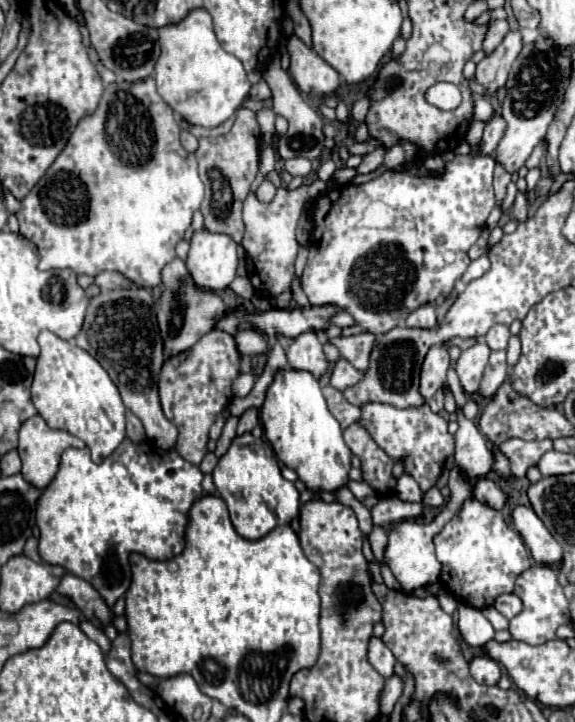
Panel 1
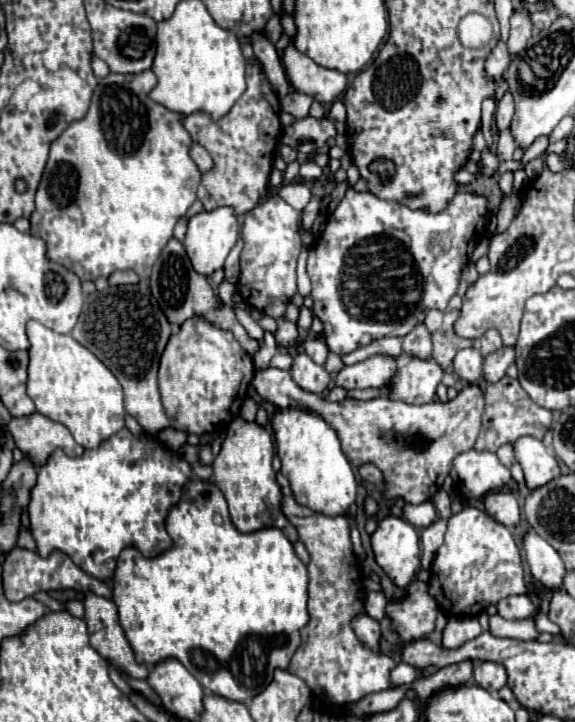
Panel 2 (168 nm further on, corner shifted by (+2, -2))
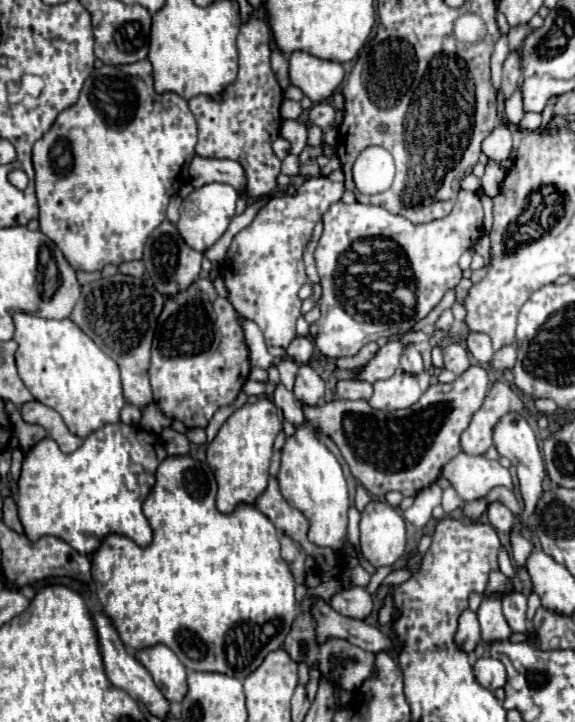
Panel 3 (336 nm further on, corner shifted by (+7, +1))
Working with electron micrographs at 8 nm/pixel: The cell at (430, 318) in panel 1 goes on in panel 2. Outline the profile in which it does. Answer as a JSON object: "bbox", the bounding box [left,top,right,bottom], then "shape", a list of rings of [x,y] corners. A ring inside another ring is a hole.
{"bbox":[403,324,431,358],"shape":[[[417,324],[407,336],[403,336],[403,352],[415,358],[431,356],[431,332],[425,324]]]}

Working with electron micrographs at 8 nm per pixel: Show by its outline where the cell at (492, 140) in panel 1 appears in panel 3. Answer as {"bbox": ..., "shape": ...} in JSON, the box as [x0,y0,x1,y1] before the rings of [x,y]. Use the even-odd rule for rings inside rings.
{"bbox":[502,49,520,99],"shape":[[[514,49],[508,53],[504,65],[502,65],[502,95],[504,99],[508,99],[520,79],[520,53]]]}

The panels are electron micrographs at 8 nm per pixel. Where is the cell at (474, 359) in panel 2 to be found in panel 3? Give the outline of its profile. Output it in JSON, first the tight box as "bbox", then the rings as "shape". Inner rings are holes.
{"bbox":[442,341,470,375],"shape":[[[458,341],[448,343],[442,347],[442,353],[444,353],[444,369],[462,375],[470,367],[470,355],[462,343]]]}

